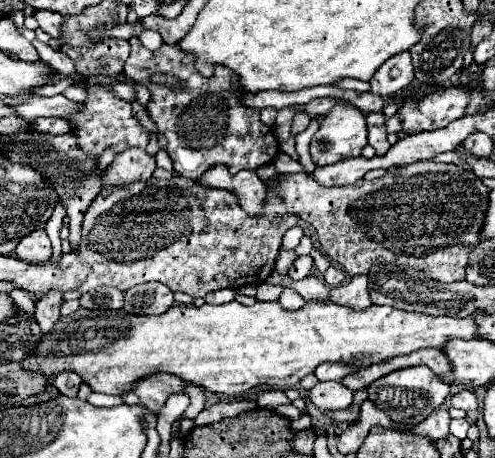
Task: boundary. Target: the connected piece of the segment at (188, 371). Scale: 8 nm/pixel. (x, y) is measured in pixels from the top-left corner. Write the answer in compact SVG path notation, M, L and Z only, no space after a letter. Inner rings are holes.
M330 299L326 301L306 301L304 307L296 311L288 311L280 305L280 301L256 301L252 307L242 305L238 301L230 301L224 305L176 305L170 307L164 315L126 315L120 311L108 311L96 315L86 309L78 309L68 317L60 317L56 329L50 335L42 337L36 353L22 361L26 369L40 371L46 377L54 377L62 369L76 371L84 383L92 387L92 391L122 395L130 391L134 381L148 377L152 373L164 371L182 377L194 385L204 387L212 393L244 393L256 385L272 385L278 389L294 387L304 375L312 373L320 363L334 361L346 363L354 369L366 369L374 363L384 363L398 355L410 355L418 349L442 349L450 339L476 339L478 325L476 317L440 317L440 315L424 315L424 313L408 313L392 307L370 305L368 309L356 311L352 307L338 305Z

